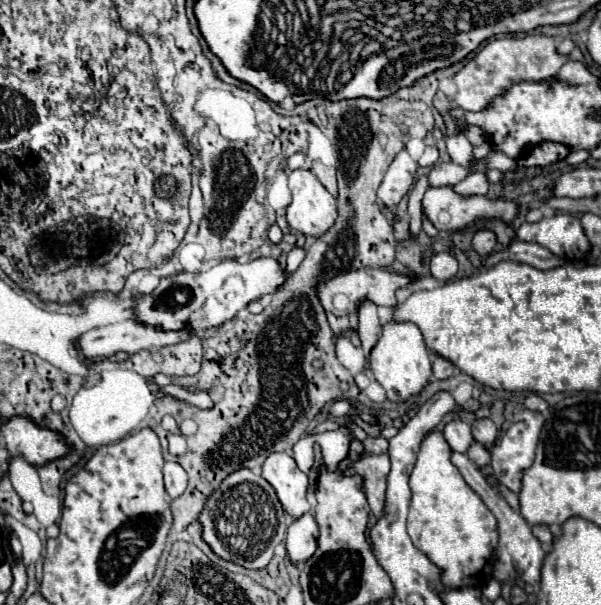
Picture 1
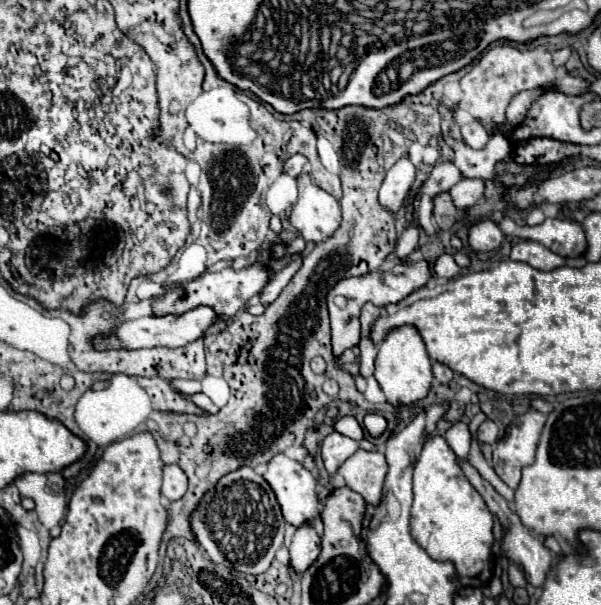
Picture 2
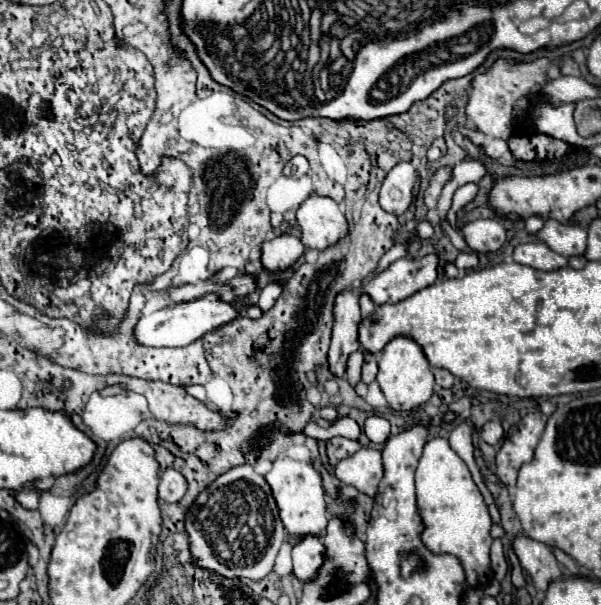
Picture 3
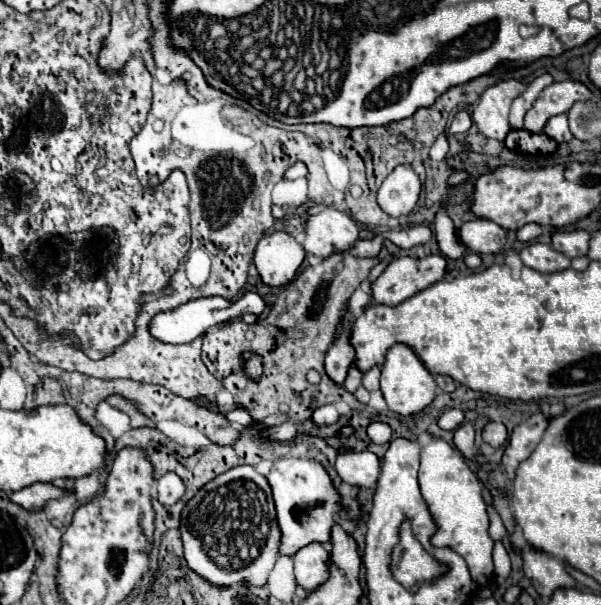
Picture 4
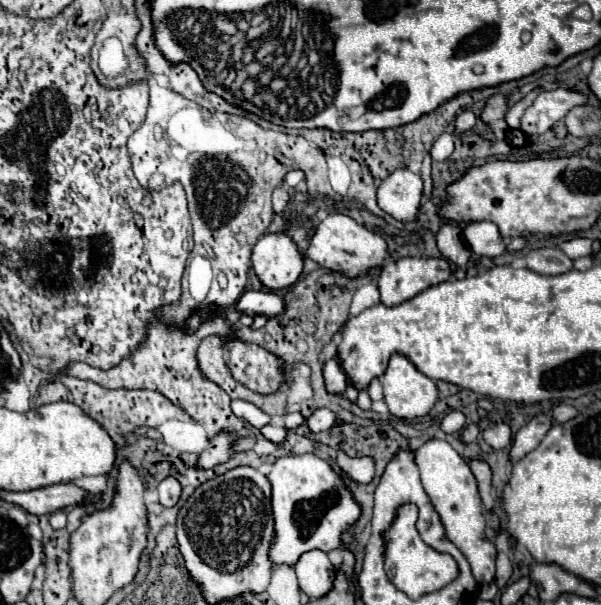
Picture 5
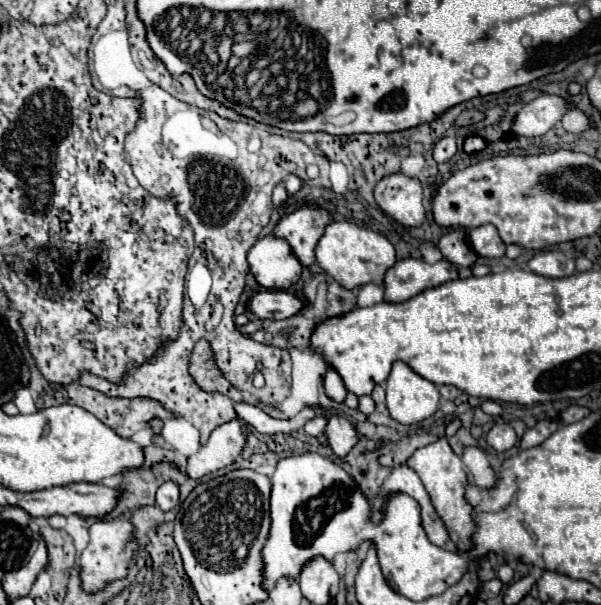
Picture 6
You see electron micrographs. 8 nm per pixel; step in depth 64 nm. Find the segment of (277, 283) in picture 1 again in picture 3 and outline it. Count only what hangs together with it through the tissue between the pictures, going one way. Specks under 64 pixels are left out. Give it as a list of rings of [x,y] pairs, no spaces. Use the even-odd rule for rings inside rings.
[[[244,274],[244,276],[236,276],[232,280],[226,282],[232,290],[232,294],[240,294],[240,296],[248,296],[254,288],[256,288],[256,282],[254,282],[254,276],[250,274]]]

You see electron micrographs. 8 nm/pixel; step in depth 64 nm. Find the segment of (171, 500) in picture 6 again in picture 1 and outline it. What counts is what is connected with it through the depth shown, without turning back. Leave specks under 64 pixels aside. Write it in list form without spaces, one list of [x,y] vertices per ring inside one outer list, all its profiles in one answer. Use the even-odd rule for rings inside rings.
[[[176,462],[164,464],[164,486],[166,486],[166,492],[170,498],[182,496],[186,482],[188,482],[188,476],[180,464],[176,464]]]

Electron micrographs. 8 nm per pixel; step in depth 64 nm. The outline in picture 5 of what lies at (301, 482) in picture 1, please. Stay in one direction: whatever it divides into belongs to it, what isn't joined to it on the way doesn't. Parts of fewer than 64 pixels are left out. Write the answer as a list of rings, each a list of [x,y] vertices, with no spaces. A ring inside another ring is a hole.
[[[314,454],[284,456],[276,460],[268,480],[272,484],[274,514],[274,540],[268,558],[274,566],[294,566],[296,560],[312,548],[330,552],[344,546],[344,534],[360,520],[360,504],[344,484],[342,474],[338,474],[326,460]]]

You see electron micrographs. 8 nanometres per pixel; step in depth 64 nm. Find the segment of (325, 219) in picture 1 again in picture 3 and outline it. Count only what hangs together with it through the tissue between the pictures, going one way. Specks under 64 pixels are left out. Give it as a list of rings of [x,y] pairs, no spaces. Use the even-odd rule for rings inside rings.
[[[310,196],[296,212],[306,248],[324,250],[348,236],[348,220],[330,198]]]

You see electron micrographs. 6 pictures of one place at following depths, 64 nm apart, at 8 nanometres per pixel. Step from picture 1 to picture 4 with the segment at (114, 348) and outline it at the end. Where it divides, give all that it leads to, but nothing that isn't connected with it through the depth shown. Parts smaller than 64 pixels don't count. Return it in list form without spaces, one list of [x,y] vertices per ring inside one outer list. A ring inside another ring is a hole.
[[[246,292],[242,294],[236,302],[228,302],[220,296],[212,296],[212,298],[198,298],[198,300],[190,300],[170,312],[160,312],[152,324],[150,324],[150,332],[154,338],[162,340],[162,342],[170,342],[170,344],[186,344],[192,342],[194,338],[198,338],[200,334],[204,334],[206,330],[210,330],[212,326],[224,324],[236,316],[244,316],[244,314],[256,314],[260,316],[266,308],[266,300],[264,296],[260,296],[258,292]]]

